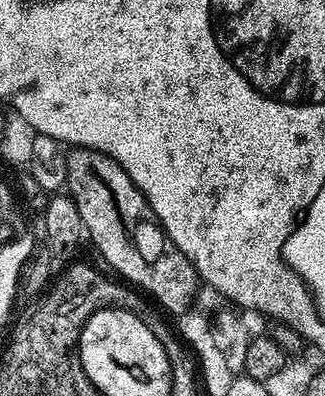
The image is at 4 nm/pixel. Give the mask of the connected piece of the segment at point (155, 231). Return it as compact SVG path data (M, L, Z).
M95 148L73 149L66 156L66 182L68 195L76 202L80 210L85 235L98 247L98 252L119 272L123 281L129 282L135 289L141 290L147 297L159 300L168 311L179 314L190 309L200 288L200 277L194 271L192 262L166 237L166 231L154 219L154 211L142 196L137 186L128 178L128 174L110 156L97 152Z

